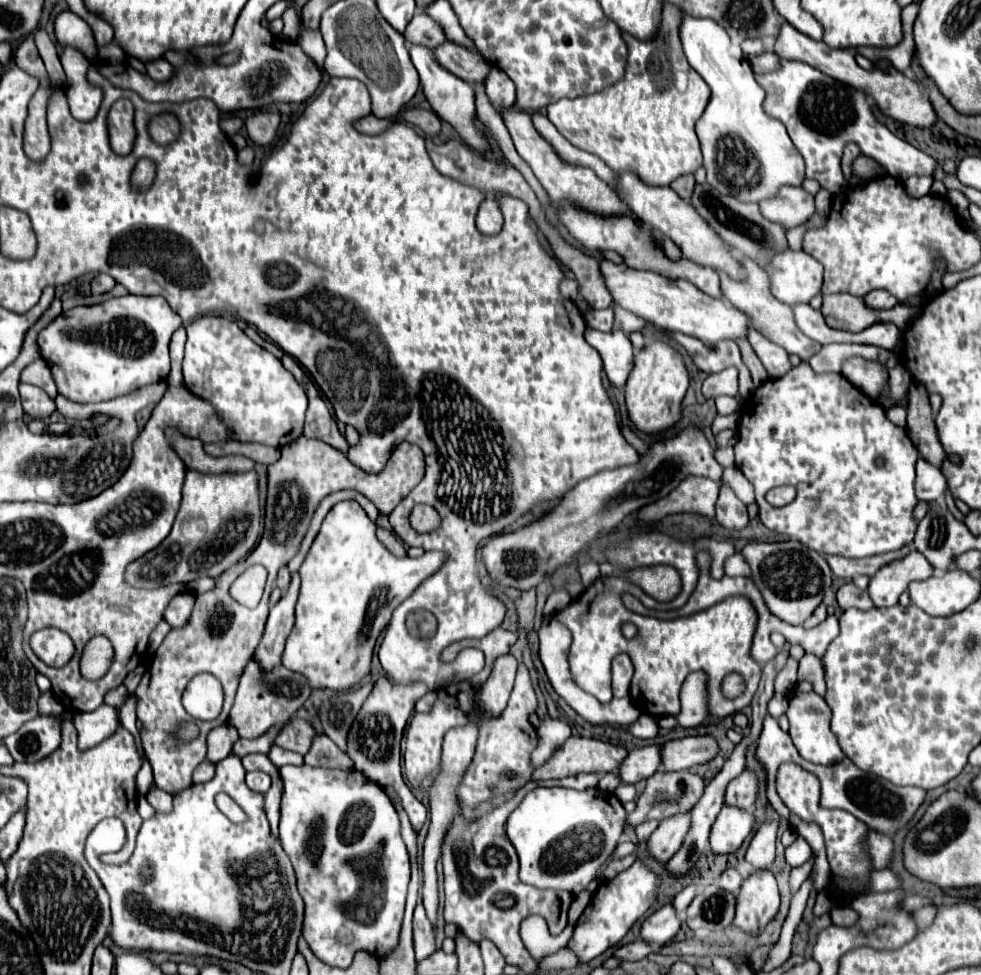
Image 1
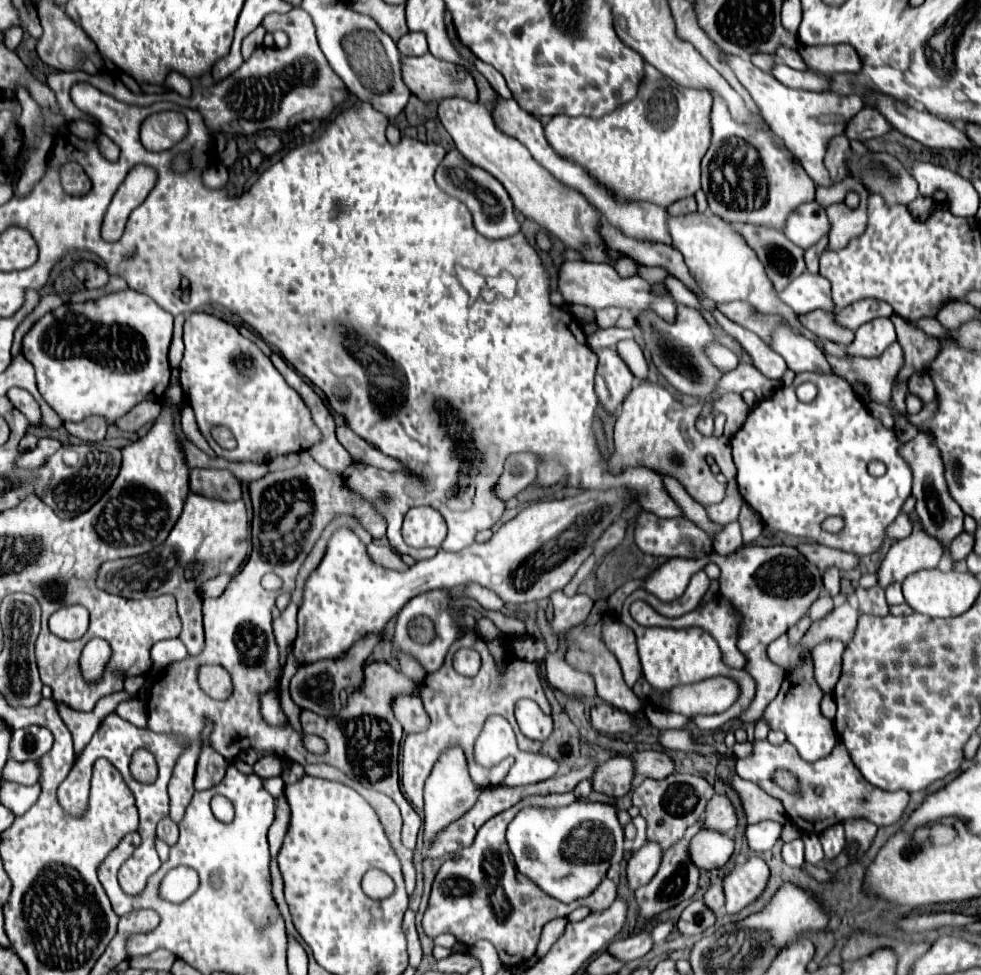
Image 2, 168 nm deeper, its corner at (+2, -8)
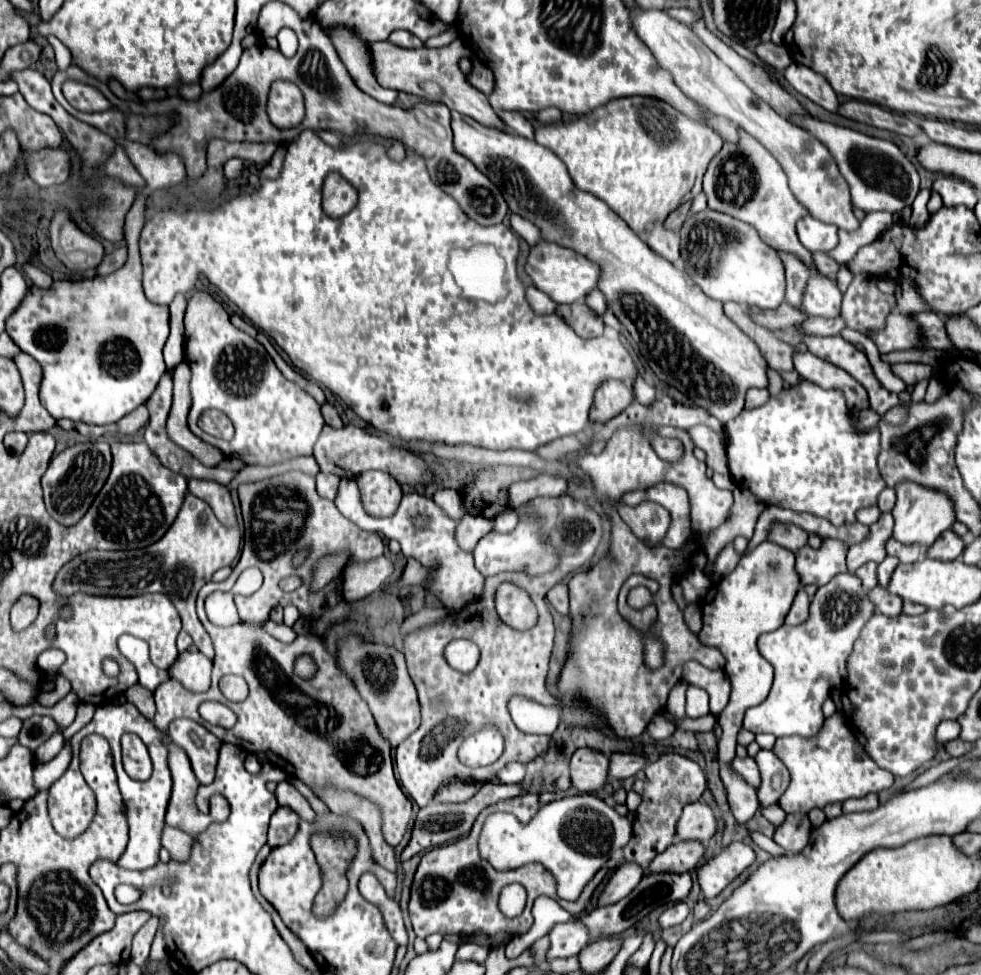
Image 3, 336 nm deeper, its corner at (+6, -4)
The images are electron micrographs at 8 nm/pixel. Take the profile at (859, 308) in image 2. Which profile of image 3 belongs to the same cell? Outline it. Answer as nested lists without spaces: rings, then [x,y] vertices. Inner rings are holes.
[[[841,314],[837,318],[821,318],[821,316],[813,316],[807,318],[801,324],[801,330],[805,334],[817,334],[817,336],[835,336],[845,328],[845,320],[841,320]]]

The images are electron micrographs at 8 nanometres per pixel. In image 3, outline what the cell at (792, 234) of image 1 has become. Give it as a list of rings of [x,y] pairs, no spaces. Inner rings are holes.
[[[813,252],[813,264],[825,276],[837,274],[837,270],[839,270],[839,264],[833,258],[829,258],[827,254],[823,254],[823,252]]]

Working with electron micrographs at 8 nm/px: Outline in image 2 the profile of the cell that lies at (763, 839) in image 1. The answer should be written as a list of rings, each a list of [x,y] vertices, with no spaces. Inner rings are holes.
[[[761,820],[757,824],[747,826],[747,842],[751,852],[761,854],[769,848],[773,848],[773,844],[779,840],[781,836],[781,824],[773,822],[773,820]]]

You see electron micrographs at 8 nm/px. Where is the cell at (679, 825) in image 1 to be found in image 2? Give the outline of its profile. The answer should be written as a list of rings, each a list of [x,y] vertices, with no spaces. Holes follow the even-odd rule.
[[[645,844],[627,862],[627,884],[631,890],[637,890],[639,886],[645,886],[657,872],[661,862],[661,848],[659,844]]]

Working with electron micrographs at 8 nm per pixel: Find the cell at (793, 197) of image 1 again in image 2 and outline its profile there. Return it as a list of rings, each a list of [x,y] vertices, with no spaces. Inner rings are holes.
[[[815,200],[809,204],[801,204],[793,216],[789,216],[789,224],[785,226],[785,236],[793,240],[803,250],[815,246],[823,236],[827,236],[831,224],[827,220],[825,208]]]

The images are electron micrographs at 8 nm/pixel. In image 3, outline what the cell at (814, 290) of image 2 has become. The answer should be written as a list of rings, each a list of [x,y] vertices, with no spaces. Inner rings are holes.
[[[811,274],[803,292],[801,308],[809,316],[835,318],[841,312],[841,292],[827,276]]]

